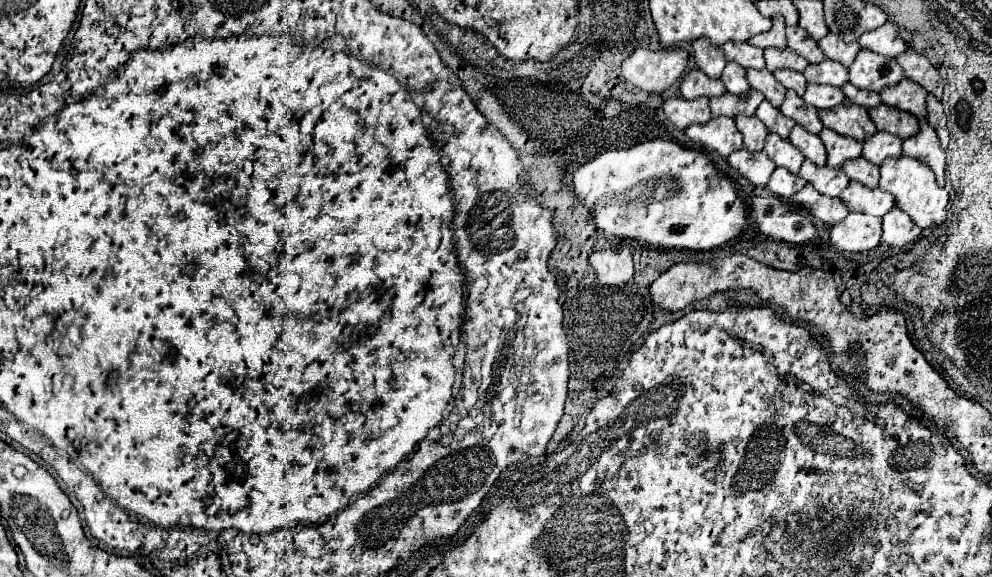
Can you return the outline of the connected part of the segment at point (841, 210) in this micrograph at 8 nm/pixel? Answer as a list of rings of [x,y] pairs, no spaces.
[[[805,185],[799,193],[795,193],[791,197],[791,201],[805,209],[809,215],[813,215],[815,219],[819,219],[821,223],[825,223],[827,227],[831,225],[837,225],[839,221],[843,221],[847,217],[847,209],[845,209],[845,203],[839,201],[839,199],[833,199],[833,197],[825,197],[821,193],[817,193],[813,189],[813,185]]]

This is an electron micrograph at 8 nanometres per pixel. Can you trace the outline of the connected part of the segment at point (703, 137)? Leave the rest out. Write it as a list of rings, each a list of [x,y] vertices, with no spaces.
[[[719,117],[711,119],[705,125],[691,125],[685,129],[685,135],[693,141],[699,143],[701,147],[709,151],[717,151],[723,159],[727,159],[733,151],[739,151],[743,147],[743,137],[735,127],[735,121],[729,117]]]

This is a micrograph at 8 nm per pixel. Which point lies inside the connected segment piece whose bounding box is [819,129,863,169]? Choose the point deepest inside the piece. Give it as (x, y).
(839, 149)

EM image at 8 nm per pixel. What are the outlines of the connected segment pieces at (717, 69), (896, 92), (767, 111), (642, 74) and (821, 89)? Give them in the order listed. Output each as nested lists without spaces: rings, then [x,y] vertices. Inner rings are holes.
[[[701,39],[697,43],[693,43],[693,55],[695,55],[695,61],[697,61],[697,67],[711,79],[719,79],[727,61],[721,53],[721,49],[717,47],[711,47],[709,41]]]
[[[903,79],[901,85],[895,85],[893,89],[885,89],[885,93],[881,93],[881,103],[907,111],[917,119],[925,119],[927,117],[925,97],[927,93],[917,83]]]
[[[763,101],[757,107],[755,117],[763,121],[763,125],[767,127],[769,133],[777,133],[781,139],[789,139],[789,133],[795,127],[795,123],[791,119],[787,119],[785,115],[781,115],[779,109],[775,109],[773,105],[769,105],[769,101]]]
[[[635,49],[629,59],[623,61],[623,77],[633,87],[647,91],[647,93],[665,93],[671,89],[687,71],[687,51],[685,49],[661,49],[661,51],[649,51],[649,49]]]
[[[807,85],[807,91],[803,95],[803,101],[807,105],[813,105],[817,109],[833,109],[843,103],[841,89],[833,89],[829,85]]]

